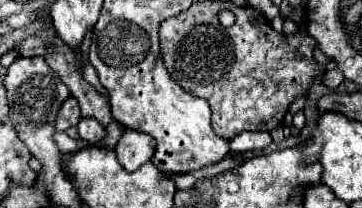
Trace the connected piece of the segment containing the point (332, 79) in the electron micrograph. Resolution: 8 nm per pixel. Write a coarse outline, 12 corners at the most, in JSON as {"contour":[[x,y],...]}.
{"contour":[[326,71],[322,81],[326,87],[336,89],[344,75],[336,71]]}

